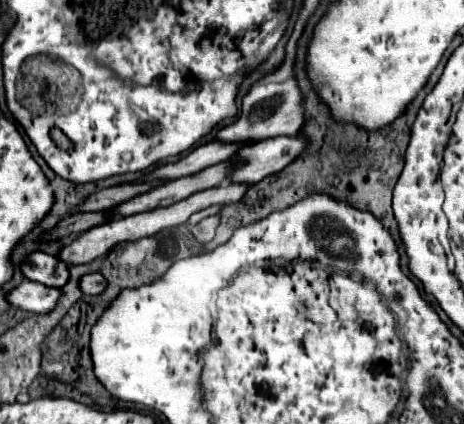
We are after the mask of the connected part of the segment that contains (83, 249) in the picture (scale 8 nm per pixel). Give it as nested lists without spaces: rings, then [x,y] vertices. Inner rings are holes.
[[[226,183],[226,185],[218,185],[218,187],[212,187],[212,189],[204,189],[204,191],[198,191],[174,205],[168,205],[168,207],[158,207],[158,209],[152,209],[152,211],[146,211],[146,213],[138,213],[138,215],[130,215],[130,217],[116,217],[112,219],[110,223],[104,223],[104,225],[98,225],[90,231],[84,231],[76,241],[72,241],[72,245],[68,245],[68,249],[60,255],[62,261],[66,263],[72,263],[72,265],[80,265],[80,263],[90,263],[102,255],[106,255],[112,247],[116,247],[118,243],[122,241],[136,241],[136,239],[142,239],[142,237],[148,237],[152,233],[158,233],[160,229],[168,229],[168,227],[178,227],[182,223],[188,221],[188,217],[196,211],[202,211],[210,205],[228,205],[228,203],[236,203],[244,197],[244,193],[250,189],[250,183]]]

